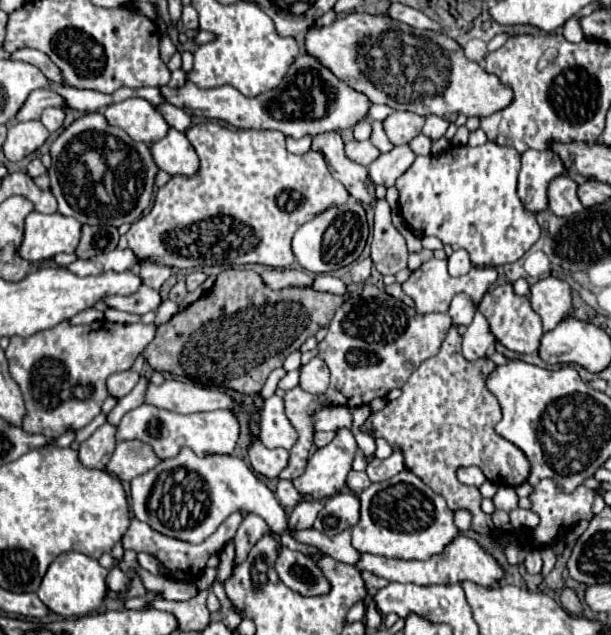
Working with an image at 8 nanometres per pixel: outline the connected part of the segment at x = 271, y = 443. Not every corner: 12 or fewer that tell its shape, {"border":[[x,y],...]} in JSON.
{"border":[[281,396],[263,404],[261,442],[291,448],[297,430],[285,416]]}

